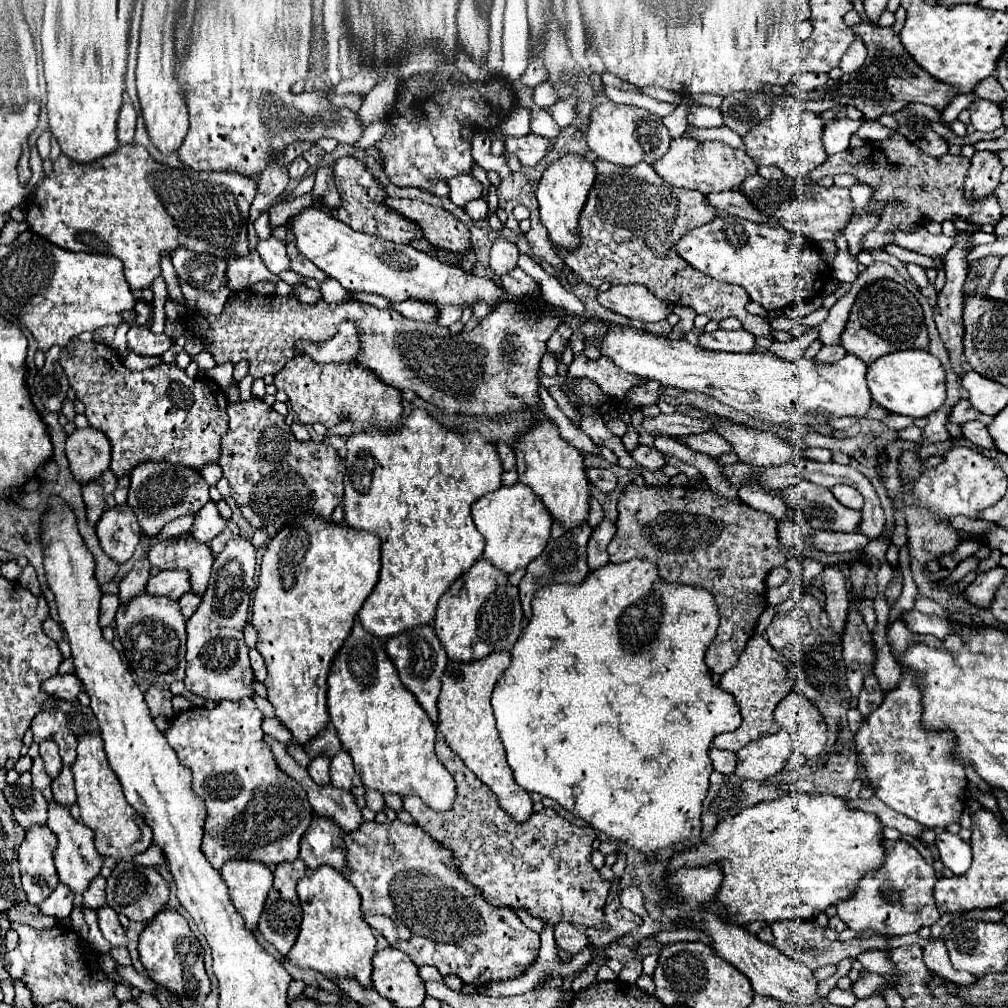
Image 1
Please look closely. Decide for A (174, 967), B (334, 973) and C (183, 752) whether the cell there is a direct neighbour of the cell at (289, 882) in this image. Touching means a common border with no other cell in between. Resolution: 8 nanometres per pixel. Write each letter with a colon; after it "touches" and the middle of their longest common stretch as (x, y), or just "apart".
A: apart
B: touches (301, 910)
C: touches (287, 861)

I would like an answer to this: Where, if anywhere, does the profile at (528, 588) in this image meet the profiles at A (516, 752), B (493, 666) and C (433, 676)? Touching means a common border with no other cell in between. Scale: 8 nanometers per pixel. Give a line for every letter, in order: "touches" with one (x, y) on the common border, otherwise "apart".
A: touches (552, 584)
B: apart
C: apart

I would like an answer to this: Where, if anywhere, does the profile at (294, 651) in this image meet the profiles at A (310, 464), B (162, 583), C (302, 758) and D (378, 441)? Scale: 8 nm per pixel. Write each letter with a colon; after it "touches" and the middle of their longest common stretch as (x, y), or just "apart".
A: touches (294, 518)
B: apart
C: touches (297, 744)
D: touches (379, 560)

